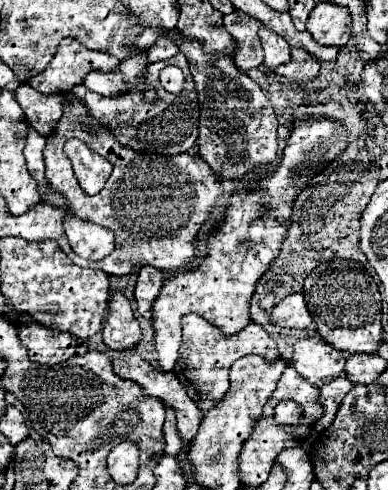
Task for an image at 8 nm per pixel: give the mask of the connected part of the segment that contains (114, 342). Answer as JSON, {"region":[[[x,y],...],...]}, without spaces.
{"region":[[[118,290],[108,300],[108,318],[102,336],[104,336],[104,344],[112,350],[134,348],[140,340],[138,320],[132,314],[128,298]]]}

